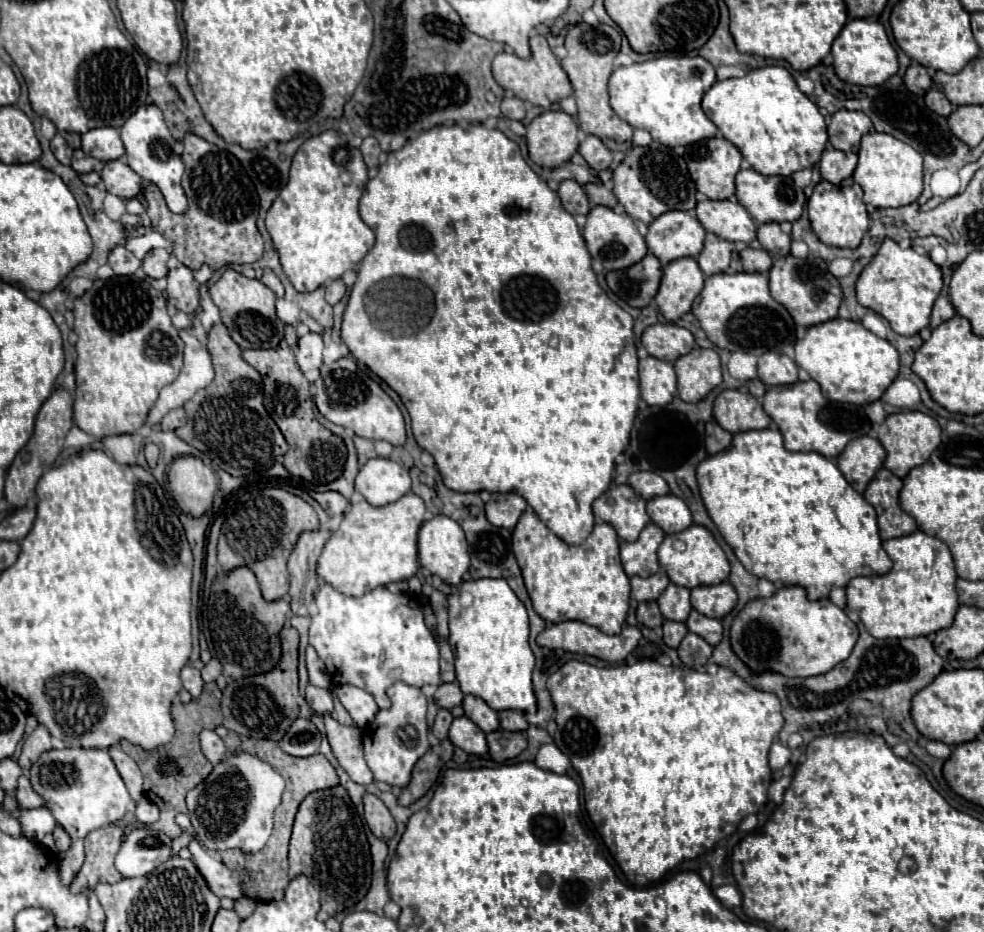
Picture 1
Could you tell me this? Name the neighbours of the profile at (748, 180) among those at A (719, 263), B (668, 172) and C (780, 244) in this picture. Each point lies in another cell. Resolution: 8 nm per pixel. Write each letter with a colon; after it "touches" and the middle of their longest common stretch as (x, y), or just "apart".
A: apart
B: apart
C: touches (769, 222)

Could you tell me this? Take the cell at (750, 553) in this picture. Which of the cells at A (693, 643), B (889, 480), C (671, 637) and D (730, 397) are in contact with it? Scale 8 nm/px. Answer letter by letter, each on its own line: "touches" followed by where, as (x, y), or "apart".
A: apart
B: touches (876, 516)
C: apart
D: touches (753, 430)

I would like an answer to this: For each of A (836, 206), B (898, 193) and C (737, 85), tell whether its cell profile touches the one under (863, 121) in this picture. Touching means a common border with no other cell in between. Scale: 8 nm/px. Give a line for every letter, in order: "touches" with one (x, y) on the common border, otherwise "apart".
A: apart
B: touches (861, 140)
C: touches (827, 130)

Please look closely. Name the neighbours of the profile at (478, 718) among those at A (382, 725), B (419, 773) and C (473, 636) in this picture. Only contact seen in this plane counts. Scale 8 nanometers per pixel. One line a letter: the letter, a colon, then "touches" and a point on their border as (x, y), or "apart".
A: apart
B: apart
C: touches (482, 700)

